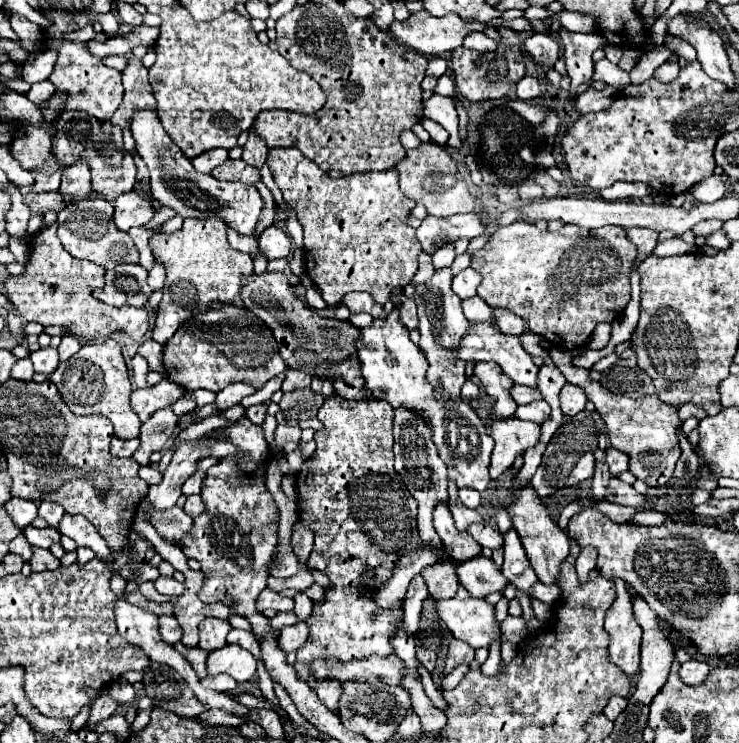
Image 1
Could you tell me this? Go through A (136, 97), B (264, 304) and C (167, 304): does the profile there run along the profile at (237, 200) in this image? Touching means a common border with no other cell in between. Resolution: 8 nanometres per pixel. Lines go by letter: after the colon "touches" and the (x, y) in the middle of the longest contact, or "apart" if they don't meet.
A: touches (137, 112)
B: apart
C: touches (207, 218)

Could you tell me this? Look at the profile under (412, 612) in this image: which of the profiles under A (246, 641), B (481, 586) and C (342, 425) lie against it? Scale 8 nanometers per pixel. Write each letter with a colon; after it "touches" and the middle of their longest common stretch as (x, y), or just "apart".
A: apart
B: apart
C: touches (403, 613)

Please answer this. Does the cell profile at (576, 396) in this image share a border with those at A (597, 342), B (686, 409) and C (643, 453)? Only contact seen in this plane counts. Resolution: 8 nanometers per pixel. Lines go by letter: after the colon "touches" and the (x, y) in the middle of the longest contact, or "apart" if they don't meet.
A: apart
B: apart
C: touches (579, 387)

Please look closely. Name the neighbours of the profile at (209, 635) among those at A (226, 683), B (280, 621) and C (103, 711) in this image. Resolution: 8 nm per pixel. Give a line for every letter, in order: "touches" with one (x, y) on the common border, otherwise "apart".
A: apart
B: apart
C: apart

